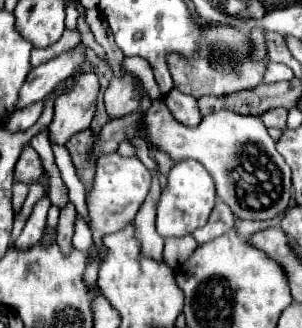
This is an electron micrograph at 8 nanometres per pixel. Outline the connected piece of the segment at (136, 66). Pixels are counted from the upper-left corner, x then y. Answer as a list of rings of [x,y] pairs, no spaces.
[[[125,57],[122,67],[139,77],[152,100],[164,99],[155,81],[149,62],[141,57]]]

